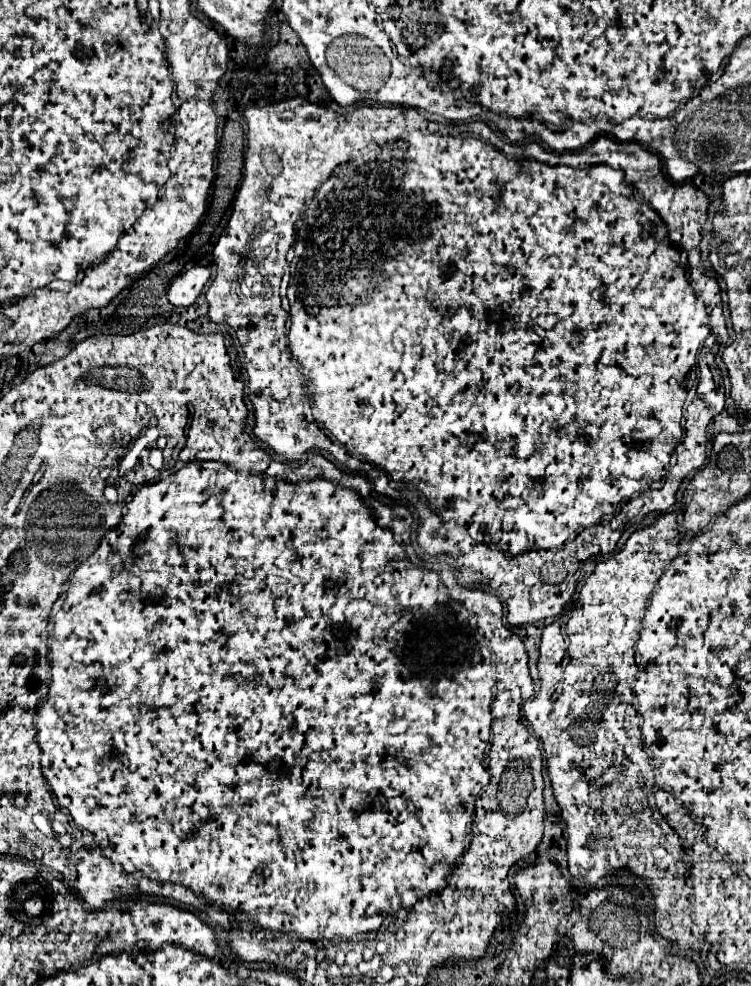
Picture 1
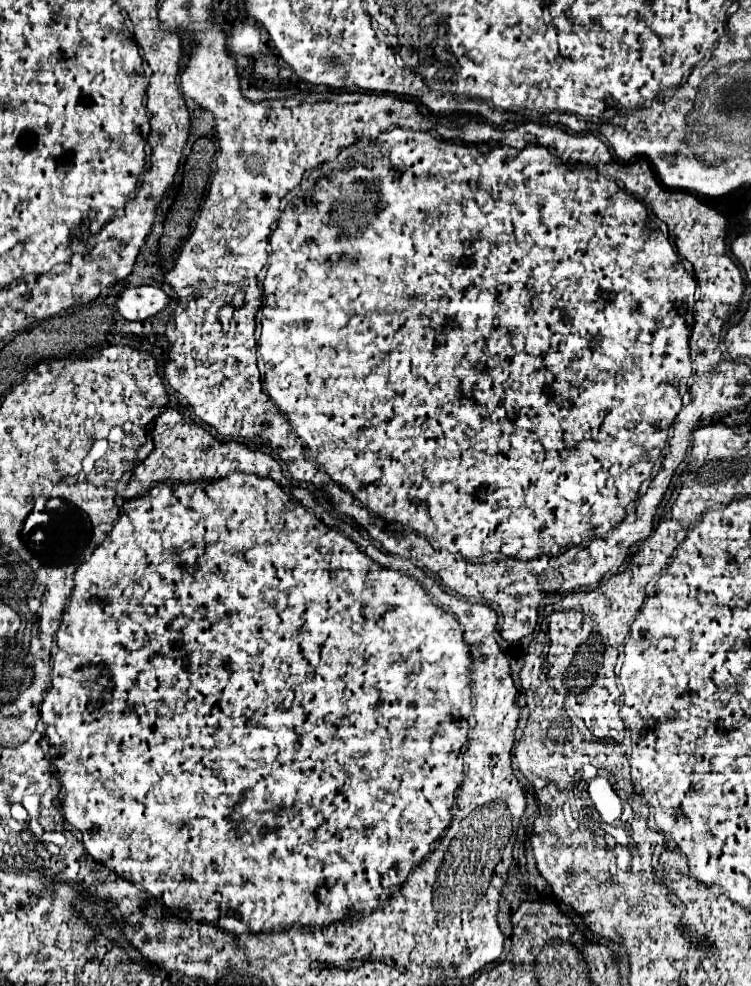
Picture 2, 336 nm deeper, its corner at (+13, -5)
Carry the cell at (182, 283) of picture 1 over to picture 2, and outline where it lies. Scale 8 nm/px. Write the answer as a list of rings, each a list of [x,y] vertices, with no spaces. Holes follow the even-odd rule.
[[[156,286],[126,288],[116,298],[118,314],[126,320],[146,320],[168,304],[168,296]]]

